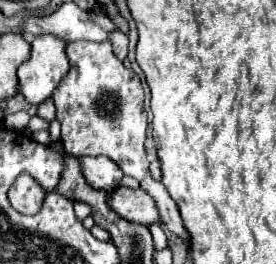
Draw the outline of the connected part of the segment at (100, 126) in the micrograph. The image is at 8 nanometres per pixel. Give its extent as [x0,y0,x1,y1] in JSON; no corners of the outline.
[53,42,189,244]

